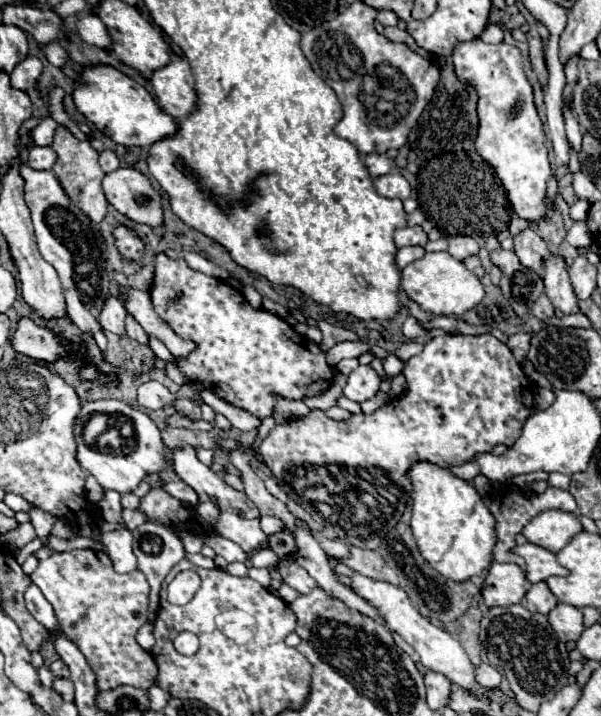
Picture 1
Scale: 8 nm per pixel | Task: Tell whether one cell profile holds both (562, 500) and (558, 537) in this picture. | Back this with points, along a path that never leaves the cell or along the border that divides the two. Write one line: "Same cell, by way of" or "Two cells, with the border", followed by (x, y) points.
Two cells, with the border (522, 534), (531, 518), (534, 518), (541, 512), (557, 509), (563, 510), (563, 512), (578, 513)

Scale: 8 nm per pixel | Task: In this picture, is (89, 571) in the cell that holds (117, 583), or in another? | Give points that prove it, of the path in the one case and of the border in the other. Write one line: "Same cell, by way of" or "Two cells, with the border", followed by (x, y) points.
Same cell, by way of (104, 575)

